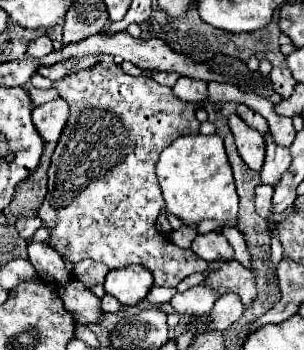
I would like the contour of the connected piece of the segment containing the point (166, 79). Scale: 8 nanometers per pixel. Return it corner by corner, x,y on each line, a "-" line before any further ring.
145,69
144,73
146,76
157,81
157,83
159,83
160,85
165,85
169,87
173,87
177,79
180,77
178,73
162,72
151,69

